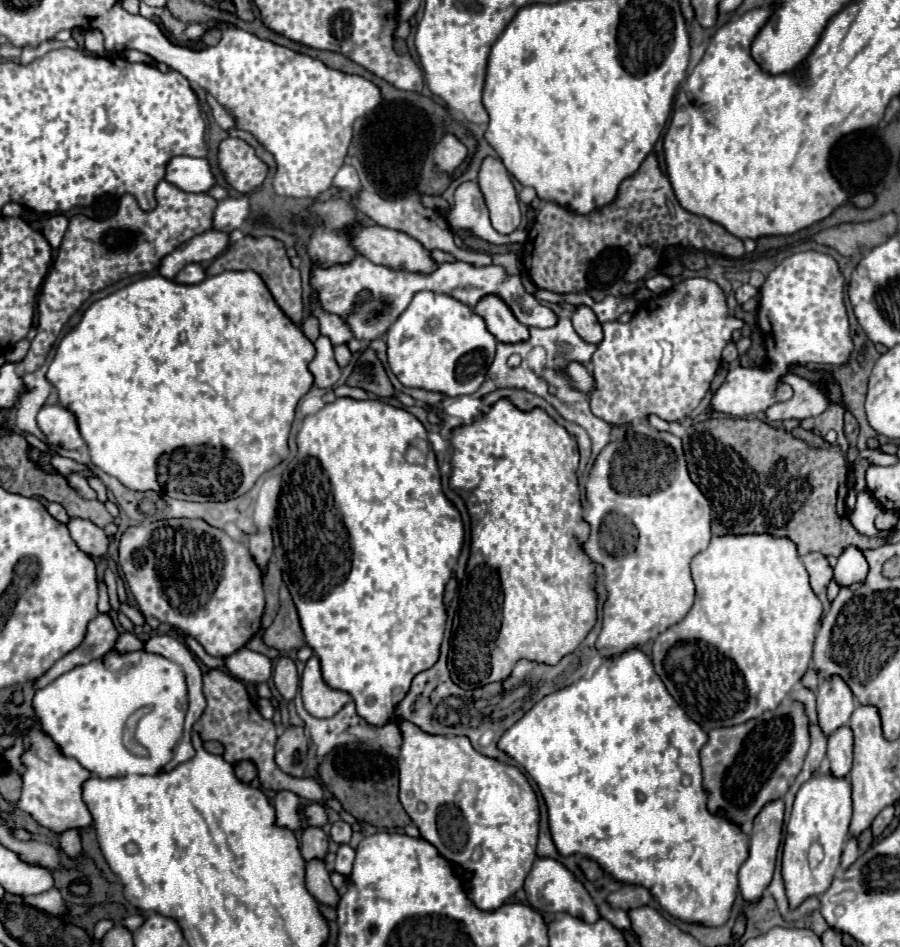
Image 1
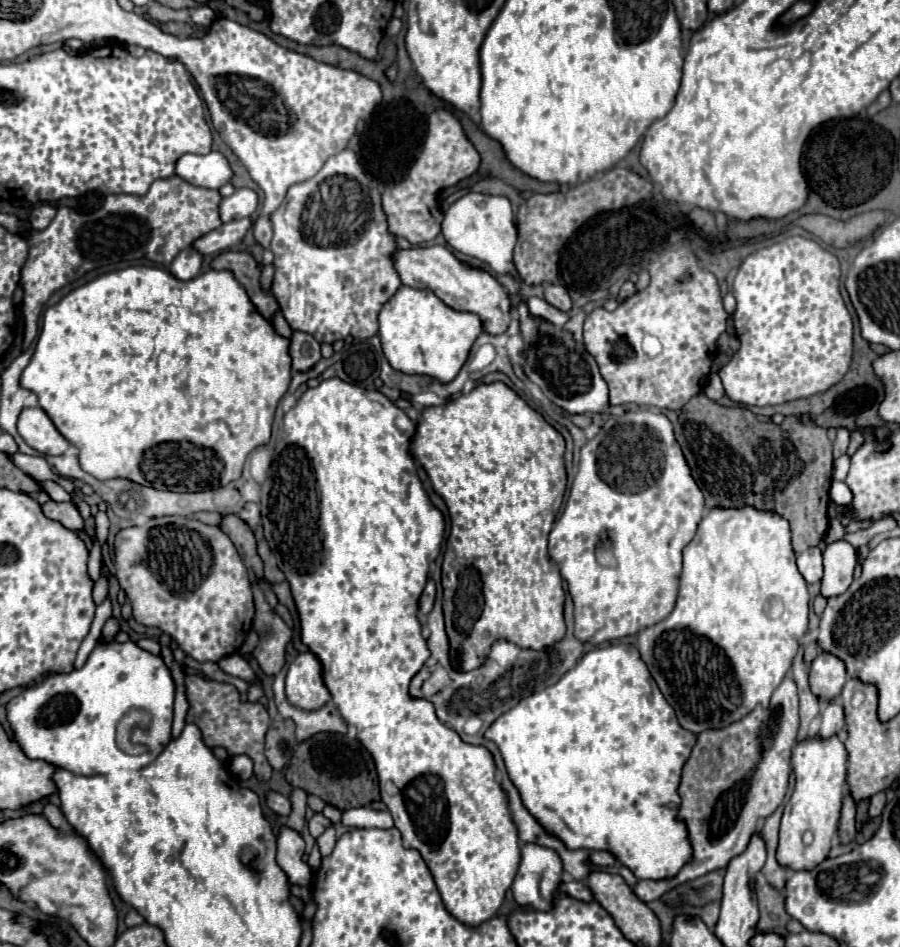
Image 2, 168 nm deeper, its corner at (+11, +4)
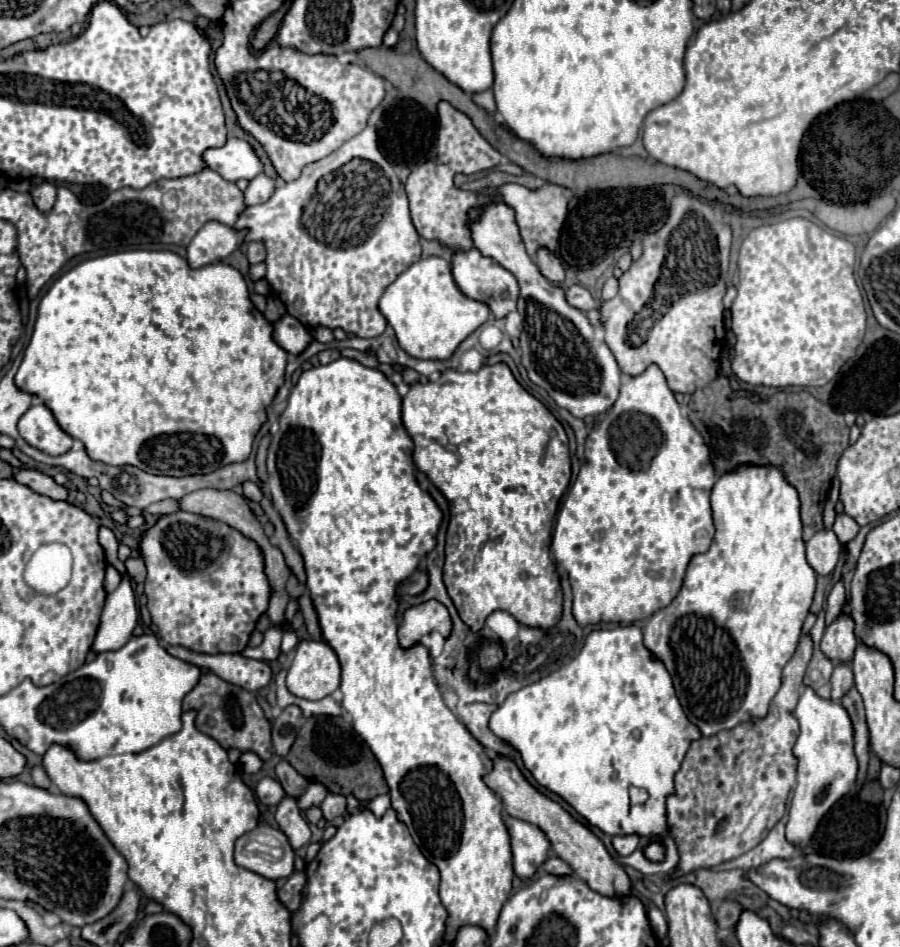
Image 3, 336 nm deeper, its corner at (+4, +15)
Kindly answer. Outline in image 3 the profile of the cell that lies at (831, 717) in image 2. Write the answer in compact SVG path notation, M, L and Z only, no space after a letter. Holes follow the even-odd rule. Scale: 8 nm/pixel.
M836 663L830 683L832 683L832 699L840 699L854 685L852 667L848 663Z

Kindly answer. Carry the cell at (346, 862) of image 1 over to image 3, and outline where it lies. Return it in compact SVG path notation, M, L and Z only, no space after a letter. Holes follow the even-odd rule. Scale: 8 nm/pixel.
M328 793L326 799L318 807L322 809L322 815L326 821L334 821L346 813L346 797L336 795L336 793Z

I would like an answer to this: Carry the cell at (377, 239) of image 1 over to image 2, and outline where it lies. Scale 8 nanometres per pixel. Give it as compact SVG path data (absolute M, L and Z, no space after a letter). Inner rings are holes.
M429 246L429 248L397 248L391 254L391 260L395 264L395 270L405 286L411 288L427 288L437 298L441 298L449 308L461 310L461 312L473 312L481 318L485 332L489 334L503 334L509 328L511 312L509 312L509 296L505 288L485 270L467 268L463 262L459 262L445 246Z

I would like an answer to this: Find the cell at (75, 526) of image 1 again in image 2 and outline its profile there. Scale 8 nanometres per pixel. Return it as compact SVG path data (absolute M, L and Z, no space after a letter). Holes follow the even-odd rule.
M49 500L45 506L43 506L43 512L47 518L51 520L57 520L61 522L65 528L69 530L83 530L85 528L85 520L81 518L81 514L77 512L77 508L69 502L63 502L63 504L57 504L53 500Z

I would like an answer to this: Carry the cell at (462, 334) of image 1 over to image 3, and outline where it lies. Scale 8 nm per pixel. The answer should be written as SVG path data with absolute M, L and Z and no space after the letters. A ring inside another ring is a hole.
M436 255L420 259L400 273L380 297L380 311L394 327L400 347L418 359L448 359L490 317L486 303L474 301L458 289L452 277L452 263Z

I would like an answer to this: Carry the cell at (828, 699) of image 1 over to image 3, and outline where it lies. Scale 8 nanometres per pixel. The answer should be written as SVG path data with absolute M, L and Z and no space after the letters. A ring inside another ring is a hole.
M842 613L830 623L824 631L820 649L824 649L824 655L832 661L850 661L856 649L856 637L854 637L854 621L848 613Z

